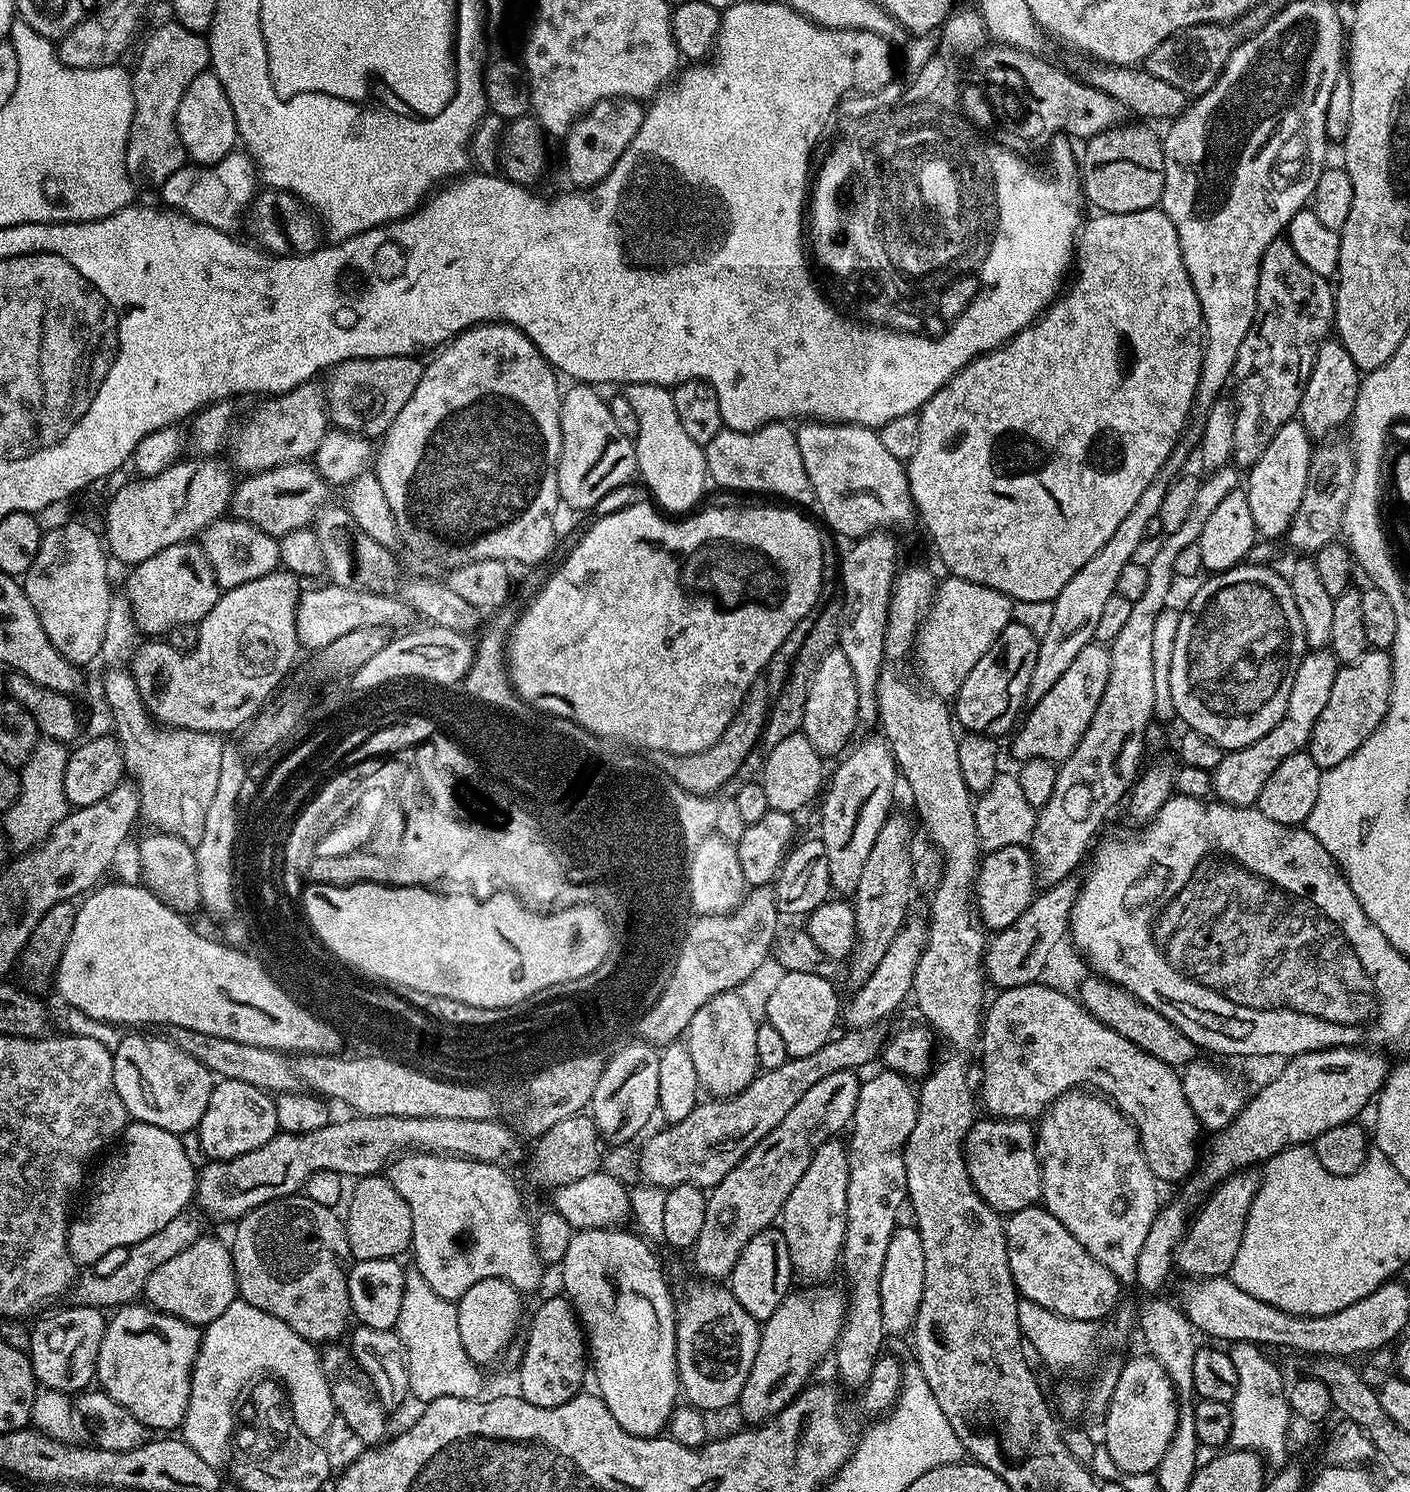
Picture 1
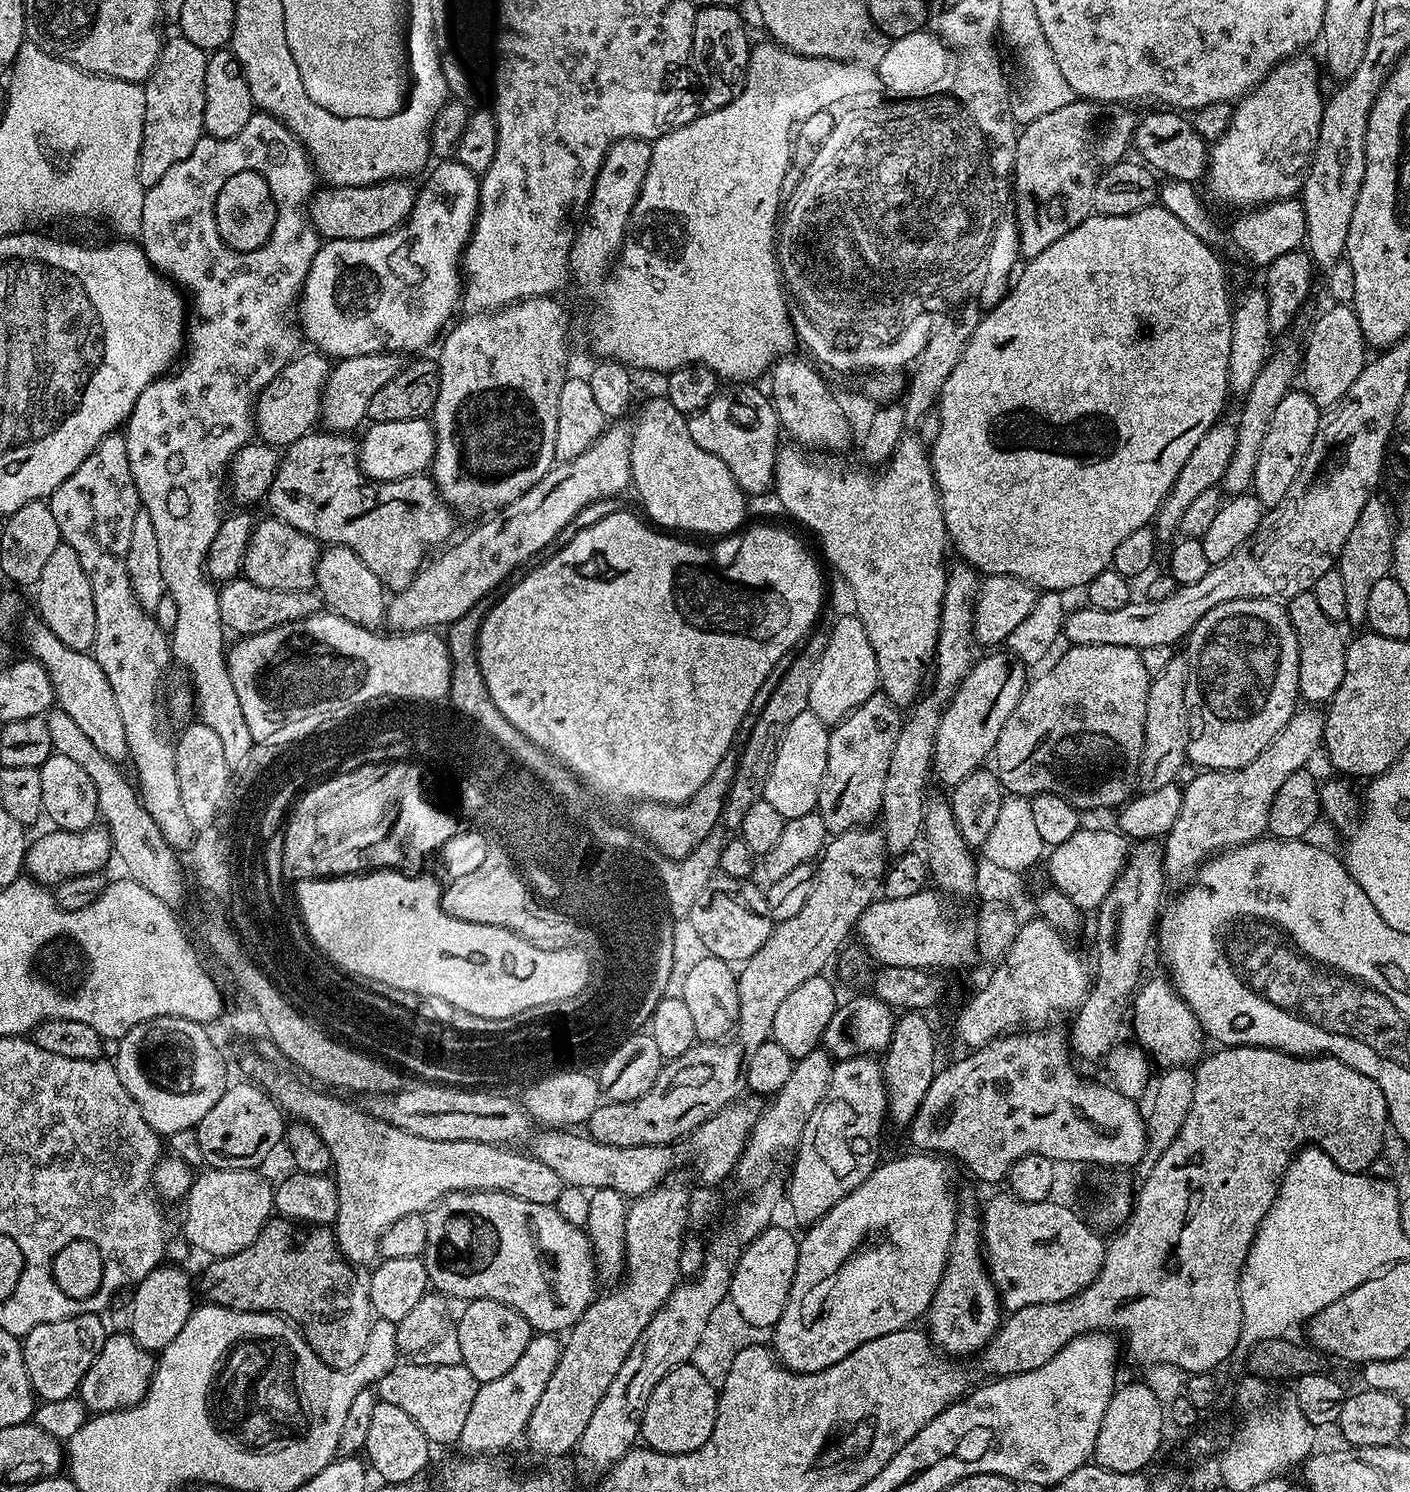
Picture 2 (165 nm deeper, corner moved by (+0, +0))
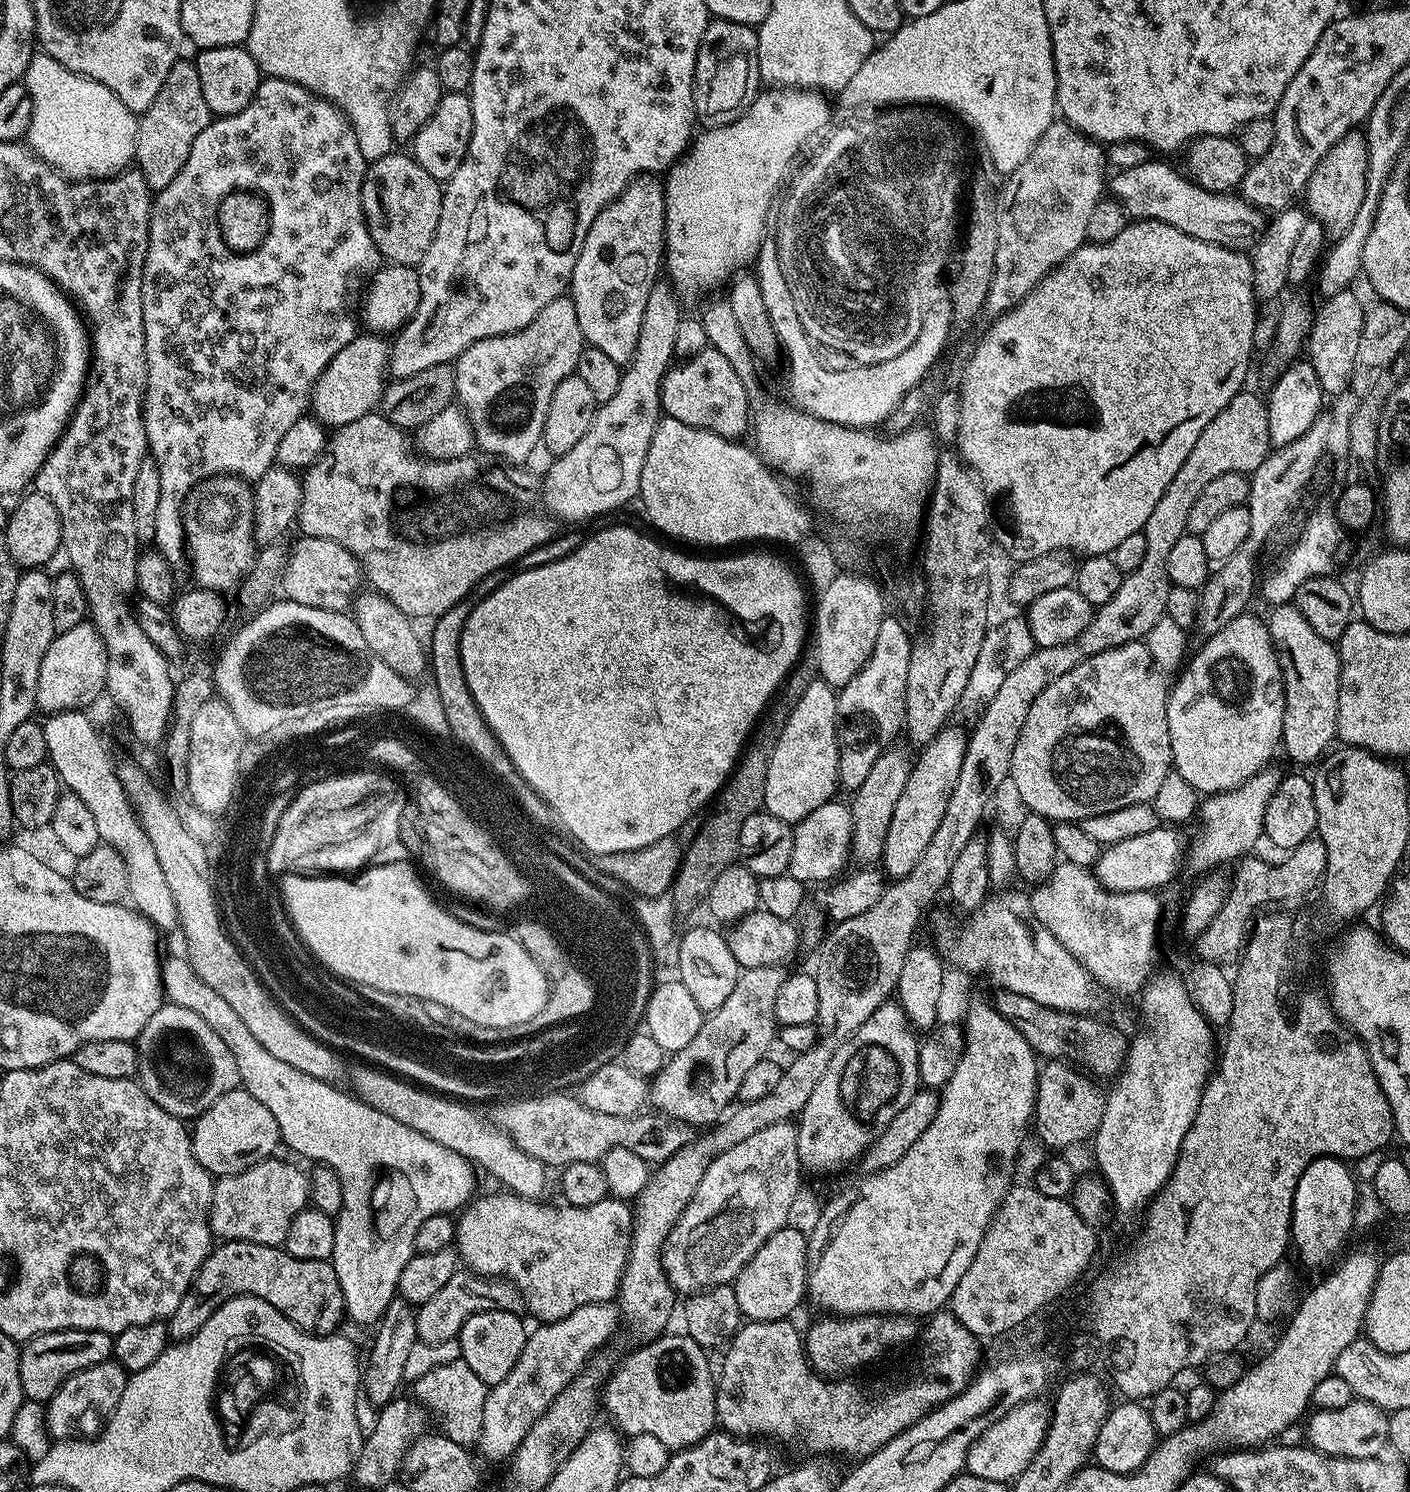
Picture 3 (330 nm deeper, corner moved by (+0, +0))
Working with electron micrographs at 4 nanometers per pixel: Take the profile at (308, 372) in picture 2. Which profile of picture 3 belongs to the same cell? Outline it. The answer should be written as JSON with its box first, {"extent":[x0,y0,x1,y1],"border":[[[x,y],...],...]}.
{"extent":[311,334,389,430],"border":[[[357,334],[351,342],[342,346],[342,350],[334,354],[330,366],[326,366],[326,370],[318,378],[316,387],[312,389],[311,415],[321,424],[335,430],[355,422],[368,412],[377,411],[378,405],[384,399],[384,376],[389,375],[389,351],[389,341],[380,334]]]}

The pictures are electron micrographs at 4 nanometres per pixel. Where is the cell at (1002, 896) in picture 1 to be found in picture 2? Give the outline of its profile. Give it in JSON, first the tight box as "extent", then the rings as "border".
{"extent":[1047,826,1129,910],"border":[[[1081,826],[1073,837],[1047,853],[1051,887],[1066,894],[1070,902],[1074,902],[1074,906],[1081,910],[1099,908],[1102,898],[1110,894],[1114,882],[1119,878],[1124,865],[1128,863],[1129,841],[1121,836],[1119,831],[1109,828]]]}

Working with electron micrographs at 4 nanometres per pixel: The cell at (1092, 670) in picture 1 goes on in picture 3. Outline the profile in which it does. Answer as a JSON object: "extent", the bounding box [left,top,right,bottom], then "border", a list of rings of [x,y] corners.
{"extent":[1010,643,1173,822],"border":[[[1147,643],[1123,644],[1114,650],[1102,650],[1102,654],[1094,654],[1094,658],[1086,658],[1078,662],[1062,678],[1050,682],[1038,698],[1034,698],[1034,706],[1030,706],[1030,714],[1026,714],[1026,723],[1022,725],[1022,734],[1018,734],[1018,742],[1014,746],[1014,758],[1010,776],[1018,786],[1018,793],[1022,796],[1028,812],[1037,812],[1045,816],[1049,822],[1079,822],[1086,818],[1094,818],[1098,814],[1110,814],[1114,810],[1122,810],[1122,806],[1134,806],[1152,802],[1158,792],[1158,786],[1166,774],[1173,771],[1172,747],[1170,746],[1170,726],[1166,718],[1168,709],[1169,685],[1166,683],[1165,673],[1157,668],[1156,663],[1150,658]]]}

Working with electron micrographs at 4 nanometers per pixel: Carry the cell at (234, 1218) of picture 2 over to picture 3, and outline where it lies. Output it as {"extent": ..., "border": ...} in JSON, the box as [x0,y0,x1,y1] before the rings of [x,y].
{"extent":[208,1158,309,1245],"border":[[[269,1158],[242,1170],[238,1174],[221,1176],[212,1186],[212,1205],[208,1211],[208,1224],[212,1228],[213,1237],[221,1241],[245,1240],[255,1244],[283,1245],[286,1234],[290,1230],[290,1222],[303,1208],[309,1207],[307,1171],[303,1172],[296,1164],[287,1164],[284,1160]]]}

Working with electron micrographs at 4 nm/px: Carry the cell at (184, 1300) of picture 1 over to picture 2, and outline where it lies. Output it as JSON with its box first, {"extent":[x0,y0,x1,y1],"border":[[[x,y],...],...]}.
{"extent":[130,1266,194,1354],"border":[[[161,1266],[146,1274],[142,1282],[135,1285],[132,1296],[132,1328],[130,1335],[136,1339],[138,1346],[153,1354],[163,1352],[174,1338],[178,1338],[178,1330],[186,1326],[186,1318],[190,1318],[194,1301],[192,1301],[192,1288],[194,1292],[194,1280],[191,1280],[180,1268],[167,1268]]]}

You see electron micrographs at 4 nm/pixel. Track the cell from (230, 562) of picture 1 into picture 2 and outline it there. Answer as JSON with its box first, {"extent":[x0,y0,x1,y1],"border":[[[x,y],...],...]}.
{"extent":[243,519,321,592],"border":[[[267,519],[253,527],[252,537],[248,539],[244,551],[243,579],[270,590],[303,592],[311,589],[316,582],[316,563],[321,555],[321,545],[286,522]]]}

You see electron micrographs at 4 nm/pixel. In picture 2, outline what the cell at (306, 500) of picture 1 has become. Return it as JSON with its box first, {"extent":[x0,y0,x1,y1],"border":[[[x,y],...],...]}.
{"extent":[266,430,457,592],"border":[[[313,430],[298,438],[298,442],[287,445],[274,474],[266,504],[272,507],[271,515],[275,519],[302,530],[302,534],[311,536],[313,540],[328,546],[348,547],[378,576],[385,589],[401,592],[410,586],[416,573],[424,567],[428,548],[439,549],[453,539],[452,527],[457,517],[440,499],[431,475],[407,476],[401,480],[371,480],[360,469],[358,444],[352,439],[348,434]]]}

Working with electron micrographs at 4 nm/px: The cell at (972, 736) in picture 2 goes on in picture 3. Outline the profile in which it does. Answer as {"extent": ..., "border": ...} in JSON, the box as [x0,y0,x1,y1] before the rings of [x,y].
{"extent":[879,726,968,877],"border":[[[946,726],[930,743],[919,749],[920,757],[915,757],[910,778],[906,778],[906,790],[902,790],[898,797],[898,806],[894,806],[894,818],[890,818],[890,830],[886,833],[886,846],[882,846],[879,863],[885,877],[906,876],[914,866],[918,866],[918,858],[922,858],[926,845],[930,838],[934,838],[946,814],[946,802],[950,802],[954,782],[958,782],[967,745],[968,732],[963,727]]]}

